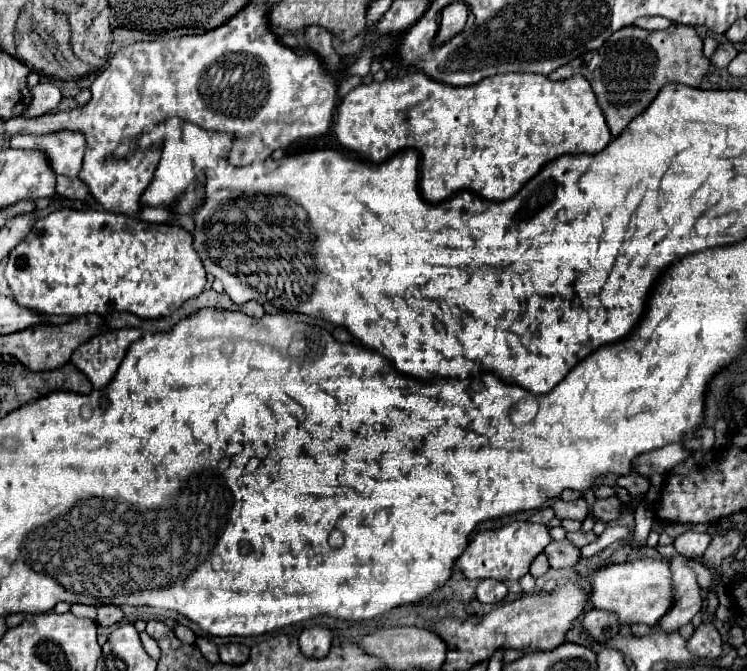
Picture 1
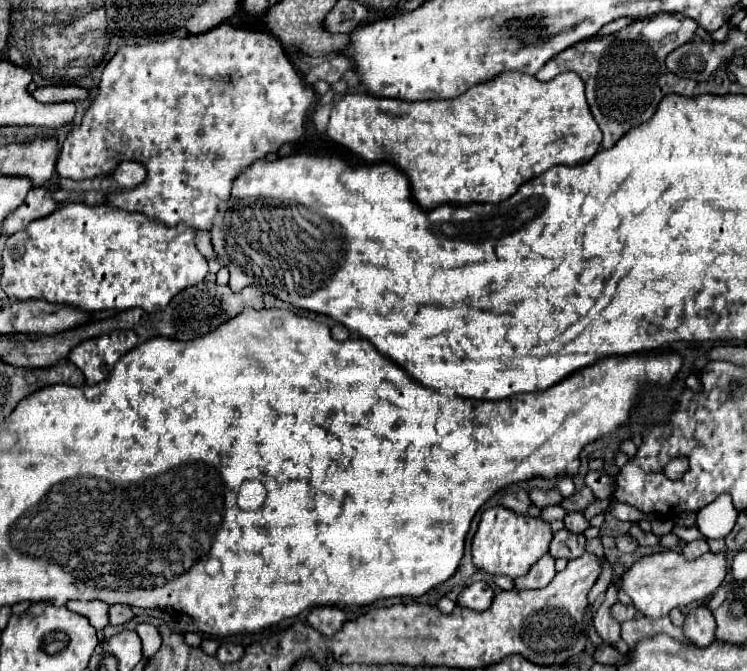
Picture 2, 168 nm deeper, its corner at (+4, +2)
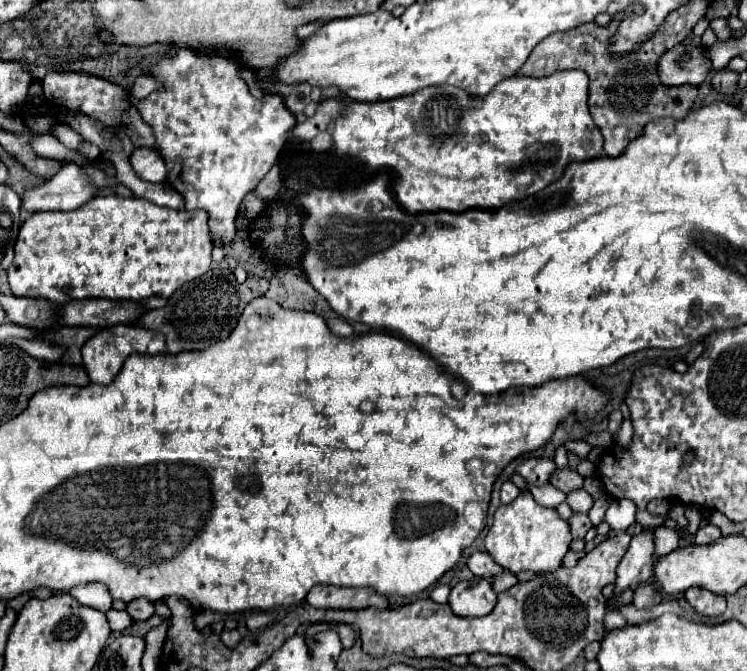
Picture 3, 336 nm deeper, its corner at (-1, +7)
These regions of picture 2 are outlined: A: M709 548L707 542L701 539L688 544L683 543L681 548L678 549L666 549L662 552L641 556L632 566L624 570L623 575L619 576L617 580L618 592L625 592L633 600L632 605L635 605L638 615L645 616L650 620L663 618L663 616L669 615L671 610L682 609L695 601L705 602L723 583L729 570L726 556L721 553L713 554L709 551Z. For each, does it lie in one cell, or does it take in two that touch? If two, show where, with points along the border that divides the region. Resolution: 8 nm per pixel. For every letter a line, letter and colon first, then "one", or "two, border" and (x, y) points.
A: two, border (681, 548), (681, 554), (690, 560), (699, 557), (707, 551), (709, 552)

